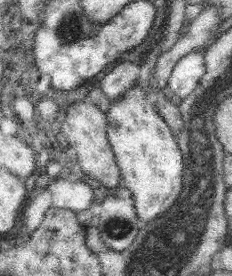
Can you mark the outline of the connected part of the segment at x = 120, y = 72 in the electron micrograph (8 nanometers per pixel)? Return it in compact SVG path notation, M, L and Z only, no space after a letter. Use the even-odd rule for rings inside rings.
M126 61L115 65L112 71L103 76L99 86L102 92L113 101L139 84L138 79L139 65Z

